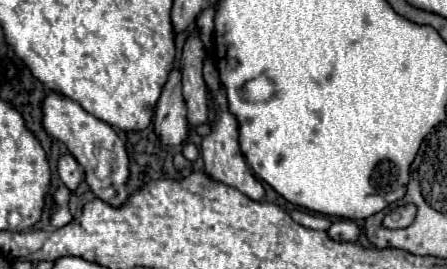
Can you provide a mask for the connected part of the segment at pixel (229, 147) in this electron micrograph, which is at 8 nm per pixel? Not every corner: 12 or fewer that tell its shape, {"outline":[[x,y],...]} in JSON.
{"outline":[[217,69],[203,75],[217,121],[201,143],[205,173],[253,201],[265,189],[239,149],[237,119]]}

